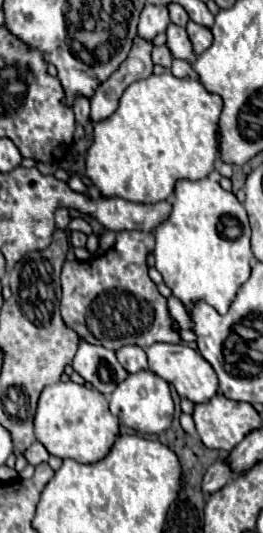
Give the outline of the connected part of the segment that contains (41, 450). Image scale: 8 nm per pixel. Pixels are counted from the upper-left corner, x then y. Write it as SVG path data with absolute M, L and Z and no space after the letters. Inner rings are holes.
M35 442L33 446L29 446L29 448L25 450L25 458L27 458L27 462L29 462L29 464L37 466L37 464L41 464L41 462L47 462L47 460L49 460L49 452L45 450L45 446L43 446L43 444Z

